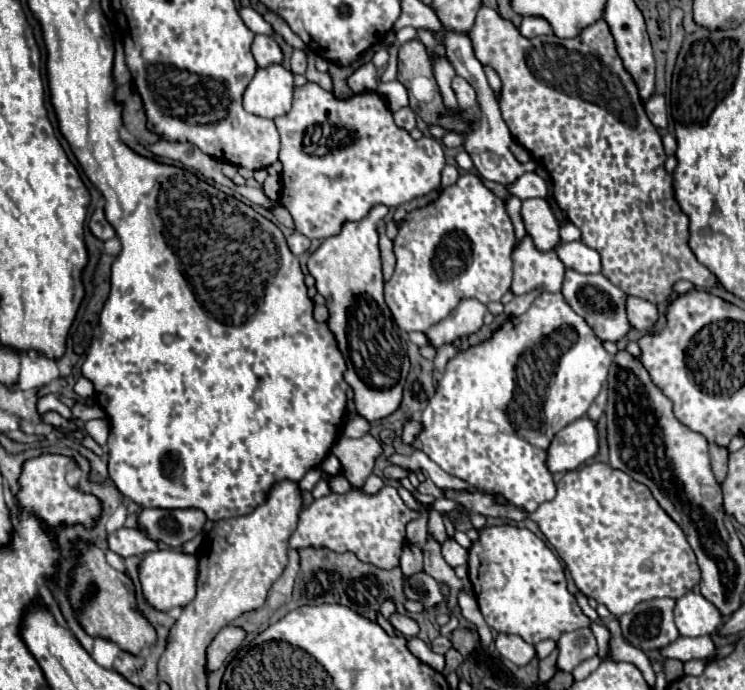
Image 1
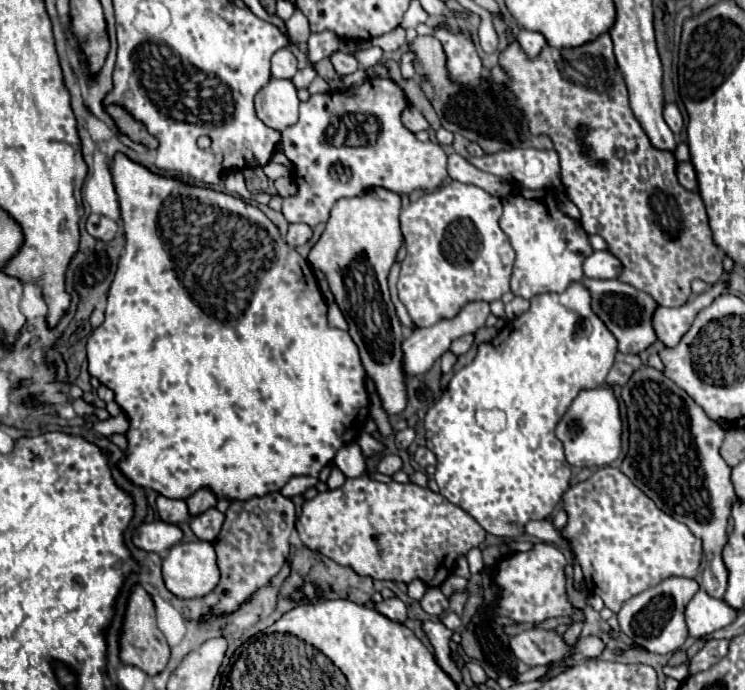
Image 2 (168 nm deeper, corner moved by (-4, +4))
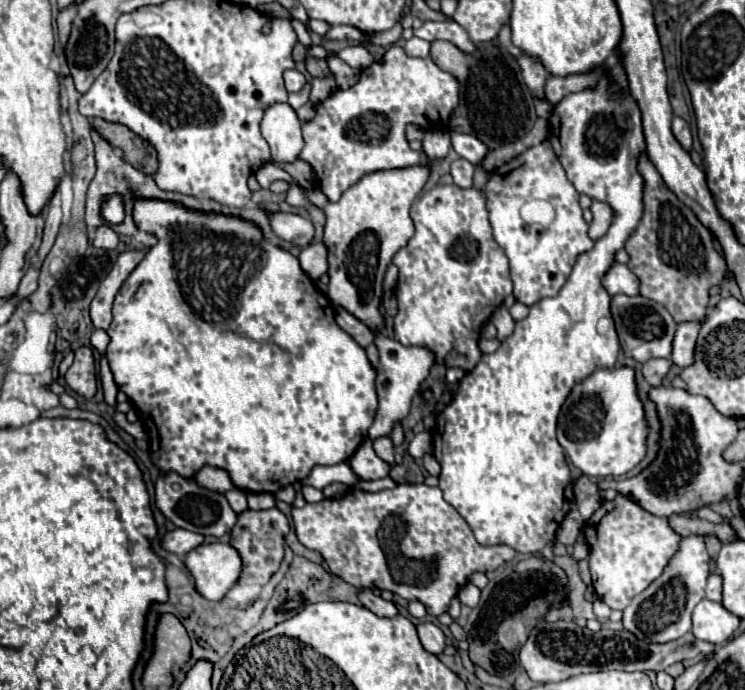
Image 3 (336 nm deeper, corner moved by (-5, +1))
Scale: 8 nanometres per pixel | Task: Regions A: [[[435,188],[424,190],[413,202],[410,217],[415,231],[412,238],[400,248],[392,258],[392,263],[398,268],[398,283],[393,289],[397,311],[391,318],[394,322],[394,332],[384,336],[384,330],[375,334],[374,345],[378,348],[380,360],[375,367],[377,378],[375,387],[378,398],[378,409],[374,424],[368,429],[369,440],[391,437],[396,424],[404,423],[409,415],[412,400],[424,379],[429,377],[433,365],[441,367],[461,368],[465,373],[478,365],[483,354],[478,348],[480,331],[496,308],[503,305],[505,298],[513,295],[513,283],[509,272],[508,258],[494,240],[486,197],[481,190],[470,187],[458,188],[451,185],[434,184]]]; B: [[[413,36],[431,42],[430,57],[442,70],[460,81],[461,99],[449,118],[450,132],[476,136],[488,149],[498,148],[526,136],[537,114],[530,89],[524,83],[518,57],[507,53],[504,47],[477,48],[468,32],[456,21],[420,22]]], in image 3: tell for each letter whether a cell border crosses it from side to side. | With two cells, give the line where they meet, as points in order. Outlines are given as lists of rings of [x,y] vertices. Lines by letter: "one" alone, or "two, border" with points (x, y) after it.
A: two, border (391, 334), (405, 346), (419, 345), (425, 347), (433, 355), (435, 364)
B: two, border (431, 43), (435, 39), (446, 39), (466, 52), (477, 48)

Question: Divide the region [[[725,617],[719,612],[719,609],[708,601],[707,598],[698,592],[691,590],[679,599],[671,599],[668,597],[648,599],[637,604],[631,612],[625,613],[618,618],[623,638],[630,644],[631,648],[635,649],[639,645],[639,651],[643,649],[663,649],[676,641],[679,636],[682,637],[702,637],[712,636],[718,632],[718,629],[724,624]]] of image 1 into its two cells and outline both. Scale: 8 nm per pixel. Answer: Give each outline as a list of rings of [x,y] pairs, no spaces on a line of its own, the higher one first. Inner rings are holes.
[[[691,590],[676,600],[674,623],[682,637],[712,636],[724,620],[719,609],[698,590]]]
[[[648,599],[618,618],[623,638],[635,649],[663,649],[680,636],[674,623],[676,599]]]

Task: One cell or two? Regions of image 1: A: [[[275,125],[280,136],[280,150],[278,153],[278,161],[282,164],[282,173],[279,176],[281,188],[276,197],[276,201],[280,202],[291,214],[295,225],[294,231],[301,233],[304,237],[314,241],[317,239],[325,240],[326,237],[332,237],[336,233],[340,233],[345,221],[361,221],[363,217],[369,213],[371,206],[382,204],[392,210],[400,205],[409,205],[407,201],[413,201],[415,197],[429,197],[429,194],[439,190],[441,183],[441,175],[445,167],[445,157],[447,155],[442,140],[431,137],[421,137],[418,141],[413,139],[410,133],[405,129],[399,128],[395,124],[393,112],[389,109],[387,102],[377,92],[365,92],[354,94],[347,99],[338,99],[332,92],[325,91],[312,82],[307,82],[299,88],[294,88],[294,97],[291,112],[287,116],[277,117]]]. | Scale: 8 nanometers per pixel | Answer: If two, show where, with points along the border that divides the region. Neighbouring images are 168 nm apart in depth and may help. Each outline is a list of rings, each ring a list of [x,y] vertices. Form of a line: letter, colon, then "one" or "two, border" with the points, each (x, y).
A: one

